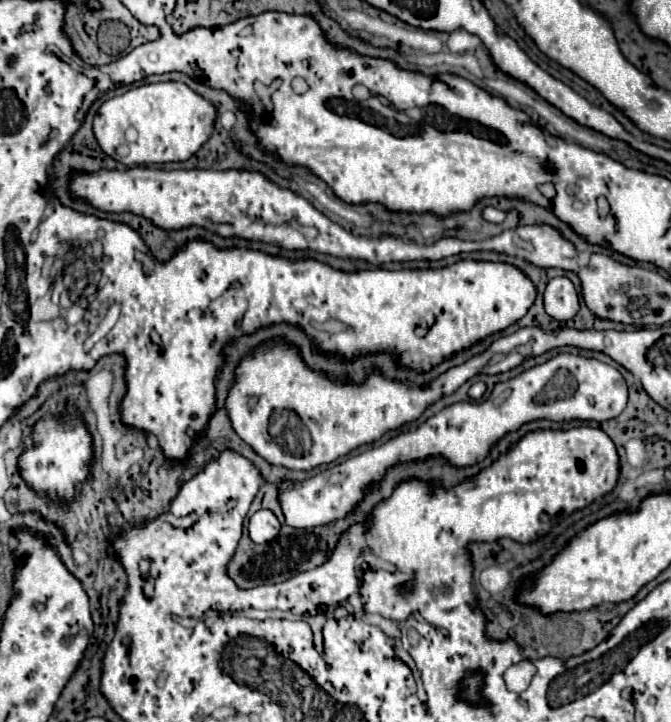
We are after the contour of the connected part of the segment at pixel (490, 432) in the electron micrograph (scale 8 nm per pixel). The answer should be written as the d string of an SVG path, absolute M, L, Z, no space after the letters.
M561 352L557 356L553 356L551 360L547 360L545 364L537 364L525 372L521 372L519 376L507 380L507 382L499 382L489 398L485 400L473 400L473 402L455 402L447 408L443 408L441 412L433 414L429 420L425 420L421 426L417 426L411 432L401 432L395 438L387 440L385 444L377 446L377 448L369 448L357 456L351 456L339 464L333 464L325 470L321 470L319 474L303 480L303 482L293 482L293 480L283 480L279 482L277 490L279 490L279 504L281 510L285 514L285 520L289 526L293 528L313 528L313 526L321 526L321 524L329 524L337 518L347 516L353 506L363 498L363 492L369 484L377 482L383 478L385 468L395 464L397 460L419 460L419 458L427 458L427 456L435 456L441 454L445 456L451 464L455 466L469 466L475 464L479 460L483 460L489 452L489 448L507 432L517 430L521 424L529 422L529 420L537 420L537 418L549 418L555 422L561 420L609 420L613 416L619 416L623 412L627 404L627 384L625 378L621 376L621 372L609 364L603 364L595 358L585 358L581 354L569 354L569 352Z

